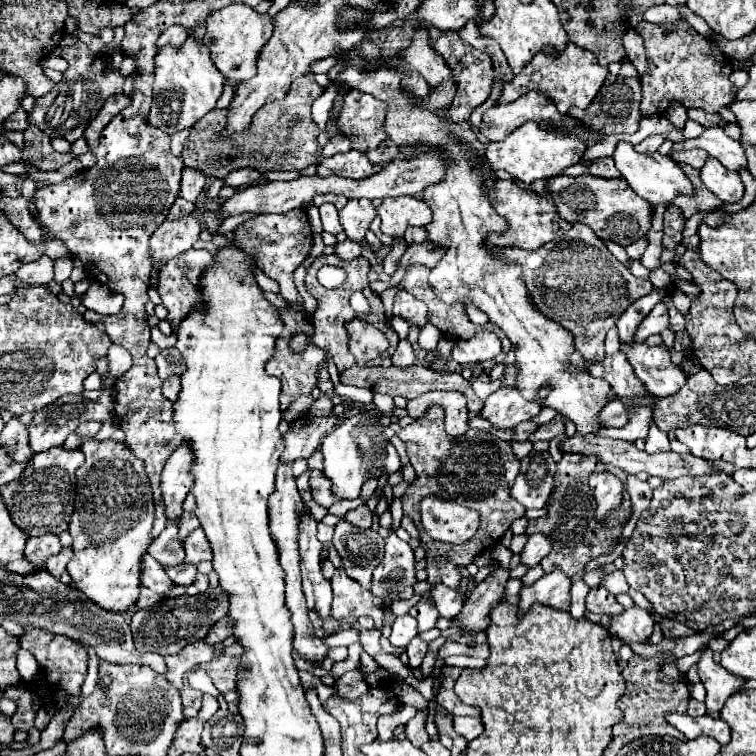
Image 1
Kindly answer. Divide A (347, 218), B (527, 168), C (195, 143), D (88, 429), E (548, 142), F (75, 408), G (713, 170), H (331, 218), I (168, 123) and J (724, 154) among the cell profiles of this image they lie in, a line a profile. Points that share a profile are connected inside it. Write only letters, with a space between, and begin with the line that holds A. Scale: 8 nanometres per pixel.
A
B E
C
D
F
G
H
I
J

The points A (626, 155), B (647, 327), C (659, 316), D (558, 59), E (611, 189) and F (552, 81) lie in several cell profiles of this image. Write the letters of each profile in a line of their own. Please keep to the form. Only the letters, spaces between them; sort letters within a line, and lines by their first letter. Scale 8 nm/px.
A
B C
D F
E

